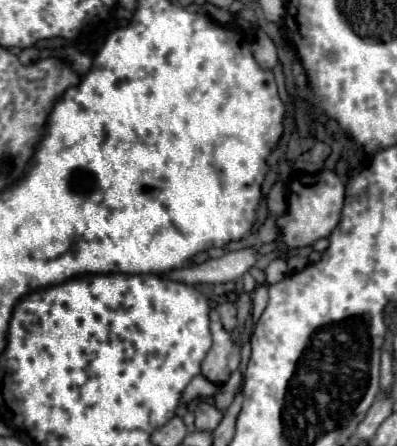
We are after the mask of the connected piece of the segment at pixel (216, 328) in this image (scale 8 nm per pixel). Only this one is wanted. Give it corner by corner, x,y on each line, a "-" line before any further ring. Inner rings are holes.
211,310
211,334
213,346
201,364
201,374
213,384
223,386
229,380
231,372
239,368
241,342
233,340
231,334
221,326
219,314
215,310

